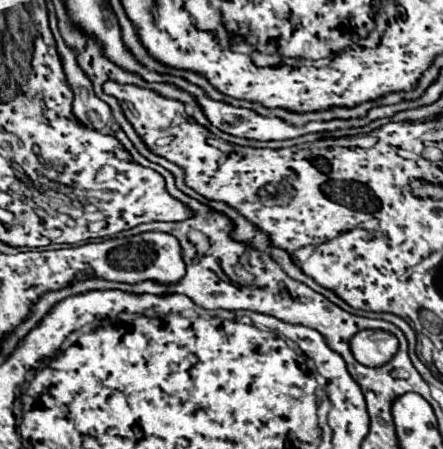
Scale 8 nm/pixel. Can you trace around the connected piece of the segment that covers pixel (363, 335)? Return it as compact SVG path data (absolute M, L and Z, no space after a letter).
M360 330L350 340L350 348L360 364L382 366L396 354L398 338L384 330Z

